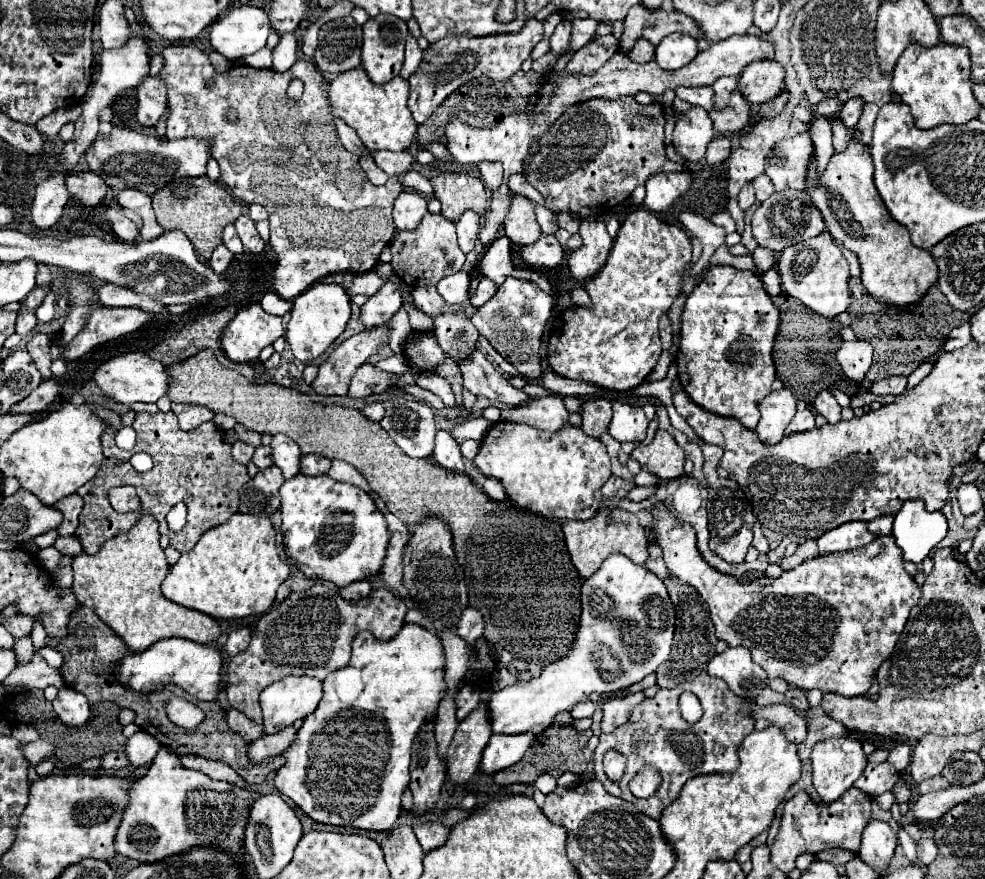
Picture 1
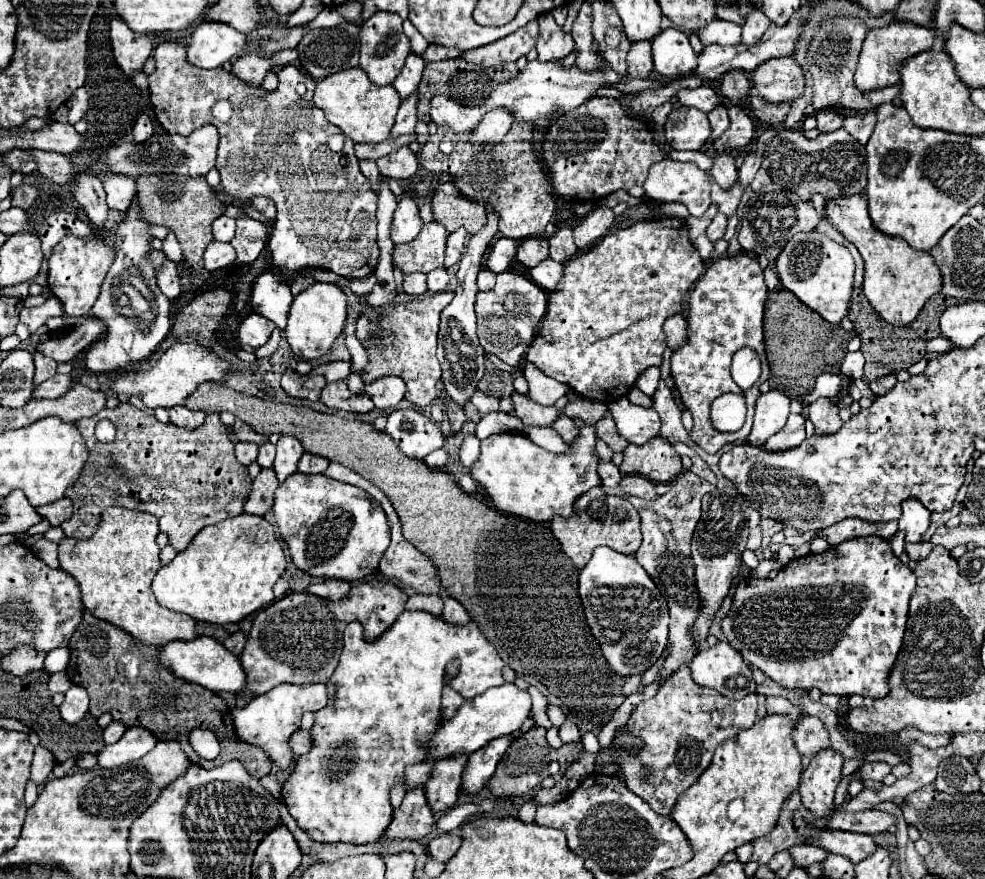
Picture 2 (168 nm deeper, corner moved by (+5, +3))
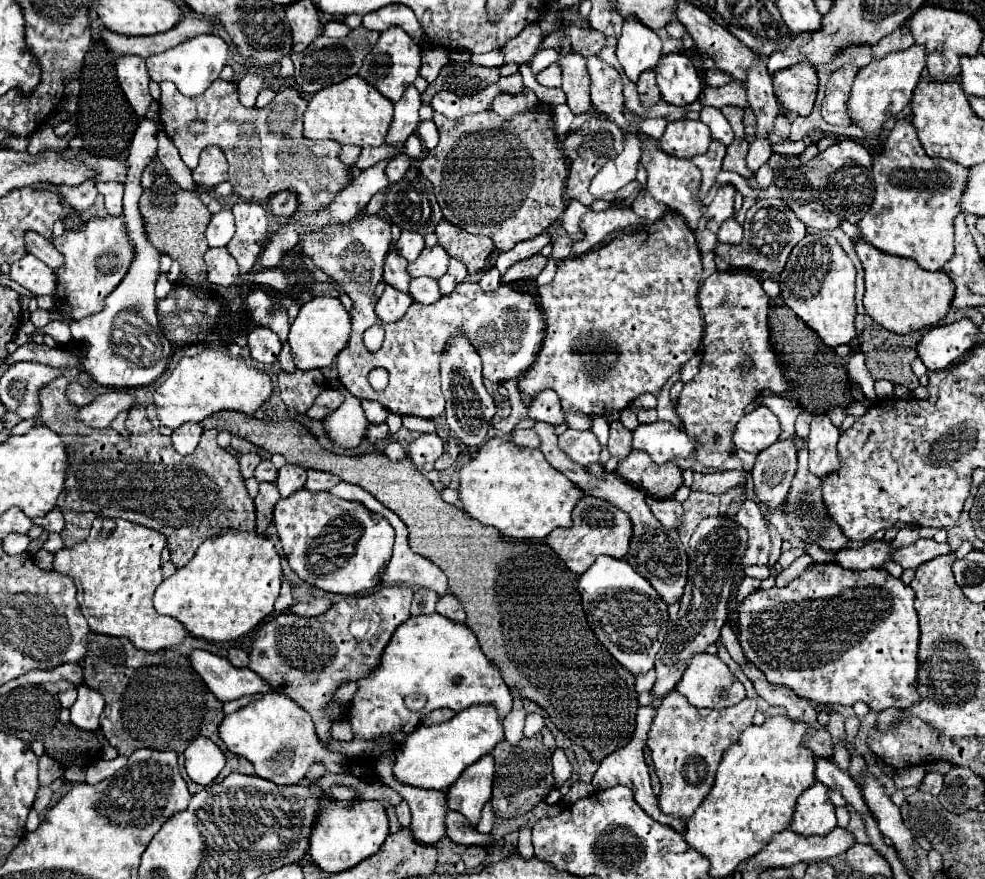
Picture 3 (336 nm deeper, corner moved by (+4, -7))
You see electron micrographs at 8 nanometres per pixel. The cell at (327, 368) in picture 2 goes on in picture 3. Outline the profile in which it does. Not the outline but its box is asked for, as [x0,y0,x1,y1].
[324,387,368,447]

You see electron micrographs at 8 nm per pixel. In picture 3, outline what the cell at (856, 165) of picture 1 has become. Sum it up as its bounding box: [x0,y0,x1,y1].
[854,237,954,335]

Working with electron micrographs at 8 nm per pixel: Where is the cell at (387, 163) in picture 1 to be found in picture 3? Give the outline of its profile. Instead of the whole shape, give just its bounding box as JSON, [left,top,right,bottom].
[386,153,412,183]

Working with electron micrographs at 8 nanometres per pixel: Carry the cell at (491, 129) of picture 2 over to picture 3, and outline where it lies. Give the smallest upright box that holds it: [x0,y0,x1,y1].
[492,89,538,119]

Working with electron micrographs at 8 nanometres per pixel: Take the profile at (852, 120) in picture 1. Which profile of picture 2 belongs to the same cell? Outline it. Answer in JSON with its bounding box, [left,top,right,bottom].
[815,111,843,133]

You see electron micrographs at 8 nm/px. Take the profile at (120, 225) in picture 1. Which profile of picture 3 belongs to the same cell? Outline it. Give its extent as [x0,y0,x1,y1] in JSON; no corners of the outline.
[58,181,98,211]

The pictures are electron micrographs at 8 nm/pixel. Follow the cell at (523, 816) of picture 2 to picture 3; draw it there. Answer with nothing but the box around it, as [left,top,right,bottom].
[518,829,534,859]

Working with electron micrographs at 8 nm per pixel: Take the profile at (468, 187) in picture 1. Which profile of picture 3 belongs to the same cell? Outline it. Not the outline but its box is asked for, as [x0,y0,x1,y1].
[436,219,494,273]

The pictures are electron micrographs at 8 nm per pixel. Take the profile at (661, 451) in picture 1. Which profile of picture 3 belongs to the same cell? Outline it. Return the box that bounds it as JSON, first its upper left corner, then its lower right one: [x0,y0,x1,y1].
[616,451,682,499]

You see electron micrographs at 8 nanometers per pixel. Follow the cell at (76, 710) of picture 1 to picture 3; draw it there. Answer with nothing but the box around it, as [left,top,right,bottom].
[70,685,104,731]

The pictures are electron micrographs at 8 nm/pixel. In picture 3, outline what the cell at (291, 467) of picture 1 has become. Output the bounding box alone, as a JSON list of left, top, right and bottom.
[276,463,306,497]

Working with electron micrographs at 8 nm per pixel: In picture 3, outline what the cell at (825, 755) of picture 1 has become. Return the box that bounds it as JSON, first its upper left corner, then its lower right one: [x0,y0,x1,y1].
[790,781,836,835]

